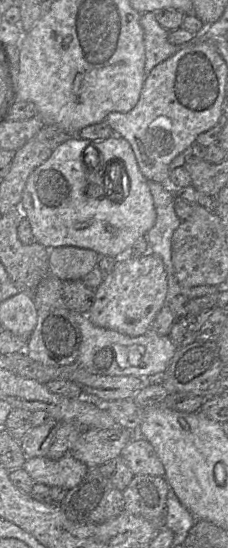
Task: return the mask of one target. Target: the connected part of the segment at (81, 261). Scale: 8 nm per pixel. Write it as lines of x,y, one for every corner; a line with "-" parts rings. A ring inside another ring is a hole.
62,246
49,249
50,274
62,282
81,281
97,267
99,254
90,249

